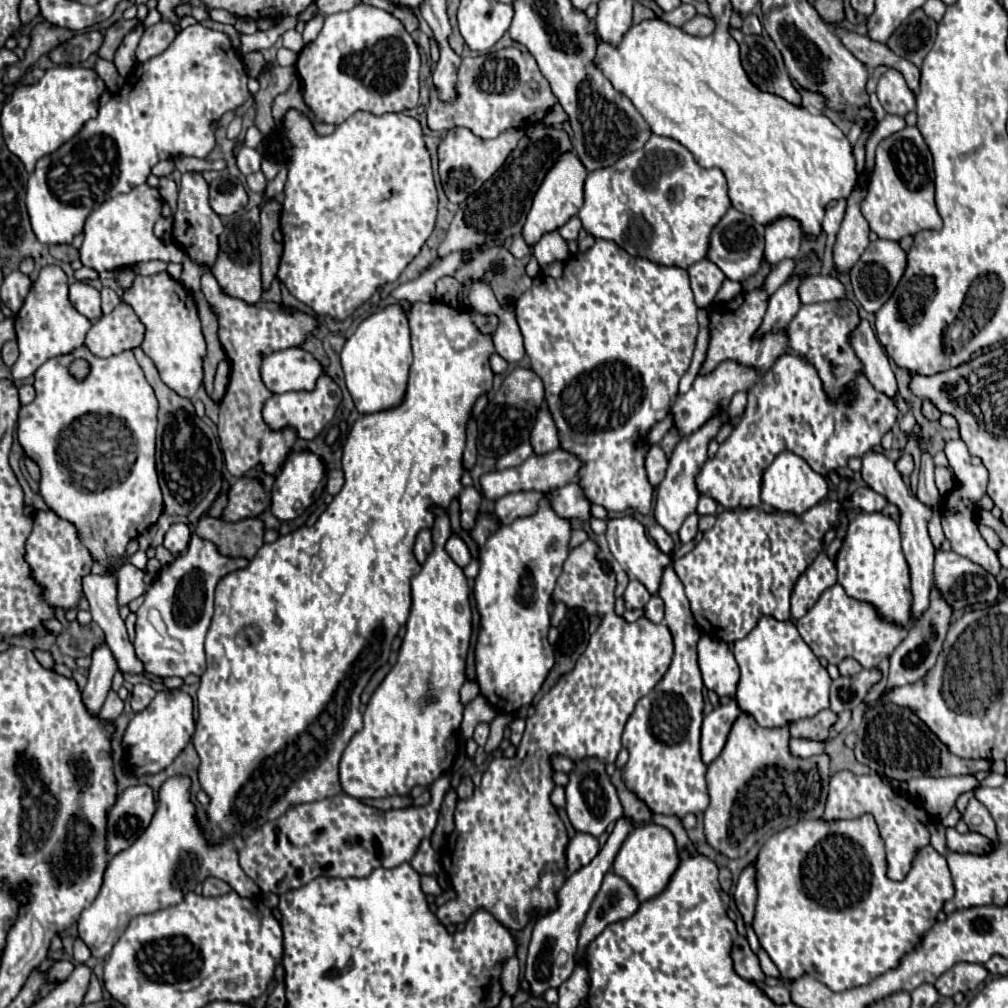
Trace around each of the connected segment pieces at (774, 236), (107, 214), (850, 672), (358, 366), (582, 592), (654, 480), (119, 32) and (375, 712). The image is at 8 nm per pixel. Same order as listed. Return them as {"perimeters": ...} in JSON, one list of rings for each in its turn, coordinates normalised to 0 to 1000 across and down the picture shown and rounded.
{"perimeters":[[[[776,216],[760,224],[758,260],[766,266],[778,256],[792,256],[794,252],[794,222],[786,216]]],[[[147,183],[135,185],[125,192],[117,192],[105,198],[99,206],[95,206],[83,224],[83,240],[79,246],[79,258],[83,264],[93,266],[97,270],[103,268],[119,268],[135,264],[145,258],[161,258],[161,260],[181,260],[185,250],[175,242],[163,242],[153,234],[153,220],[159,216],[161,196],[155,187]]],[[[845,653],[835,655],[831,659],[831,663],[833,663],[833,671],[847,671],[847,669],[851,669],[855,665],[855,661],[849,655],[845,655]]],[[[383,304],[377,310],[365,313],[355,323],[351,333],[343,337],[337,355],[343,383],[357,411],[371,411],[399,401],[405,381],[405,367],[409,361],[407,325],[401,308],[397,304]]],[[[581,536],[565,548],[550,583],[550,595],[560,597],[562,601],[577,601],[585,611],[599,609],[599,613],[591,629],[585,633],[581,647],[573,653],[569,665],[563,671],[558,671],[554,679],[538,690],[532,700],[532,708],[522,712],[522,726],[512,750],[508,754],[490,752],[478,770],[476,782],[470,784],[470,790],[454,796],[450,806],[452,821],[444,833],[444,841],[448,843],[446,871],[452,891],[435,900],[433,909],[438,917],[462,915],[472,903],[478,901],[500,921],[512,925],[520,923],[530,907],[540,909],[554,899],[552,885],[562,875],[563,827],[550,798],[546,796],[546,788],[550,784],[548,750],[562,750],[565,754],[597,752],[601,758],[607,758],[617,742],[617,724],[631,696],[653,679],[667,657],[667,631],[659,619],[647,619],[641,613],[623,619],[617,611],[609,609],[611,575],[609,569],[601,569],[597,565],[591,546],[593,542],[587,536]]],[[[653,440],[647,442],[641,452],[641,468],[643,468],[643,476],[647,482],[653,482],[659,476],[661,462],[663,462],[663,454],[661,454],[659,446]]],[[[119,20],[115,22],[113,26],[109,26],[103,34],[103,44],[101,48],[97,50],[97,56],[99,58],[105,58],[105,60],[111,60],[113,58],[113,52],[117,50],[117,46],[121,44],[121,38],[125,36],[125,32],[129,32],[133,28],[133,22],[127,22],[127,20]]],[[[427,502],[431,508],[429,536],[431,546],[419,560],[417,569],[409,573],[409,605],[403,617],[403,631],[399,635],[395,655],[371,685],[363,698],[361,722],[349,730],[337,752],[339,784],[351,792],[383,792],[407,788],[411,780],[427,780],[437,772],[452,754],[456,716],[460,700],[456,696],[456,681],[462,675],[462,653],[468,633],[468,601],[462,571],[440,546],[442,536],[448,532],[444,508],[437,502]]]]}

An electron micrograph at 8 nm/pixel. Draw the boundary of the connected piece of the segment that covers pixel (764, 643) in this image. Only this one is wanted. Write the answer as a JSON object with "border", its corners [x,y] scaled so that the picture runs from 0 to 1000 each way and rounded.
{"border":[[[756,613],[740,633],[728,639],[726,647],[734,661],[730,696],[756,722],[780,720],[823,700],[821,683],[825,675],[786,617]]]}

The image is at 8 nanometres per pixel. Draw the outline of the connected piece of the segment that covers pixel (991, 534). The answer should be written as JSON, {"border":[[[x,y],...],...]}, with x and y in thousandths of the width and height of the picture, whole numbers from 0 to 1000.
{"border":[[[972,520],[972,528],[974,528],[974,532],[976,532],[976,536],[980,538],[980,542],[984,544],[984,546],[992,546],[996,540],[994,540],[994,536],[992,536],[992,532],[984,526],[984,524],[980,524],[980,522],[976,522],[976,520]]]}

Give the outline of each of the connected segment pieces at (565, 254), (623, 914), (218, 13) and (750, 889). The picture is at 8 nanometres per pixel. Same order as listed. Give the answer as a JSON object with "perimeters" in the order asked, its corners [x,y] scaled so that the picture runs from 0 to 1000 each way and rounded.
{"perimeters":[[[[546,230],[546,232],[538,234],[538,238],[530,244],[528,252],[530,252],[536,268],[546,264],[548,260],[562,260],[565,256],[563,242],[562,242],[562,238],[558,238],[558,234],[554,234],[554,230]]],[[[603,865],[599,869],[597,881],[591,887],[581,913],[575,921],[575,931],[573,931],[573,950],[579,950],[581,938],[607,915],[625,911],[631,903],[635,901],[635,895],[625,881],[625,877],[611,869],[609,865]]],[[[204,8],[206,16],[214,22],[220,22],[220,24],[234,24],[234,16],[224,12],[224,10],[212,10],[212,8]]],[[[744,855],[730,877],[730,885],[728,885],[728,893],[730,899],[734,903],[734,907],[738,909],[738,915],[746,915],[748,911],[748,899],[750,899],[750,855]]]]}

